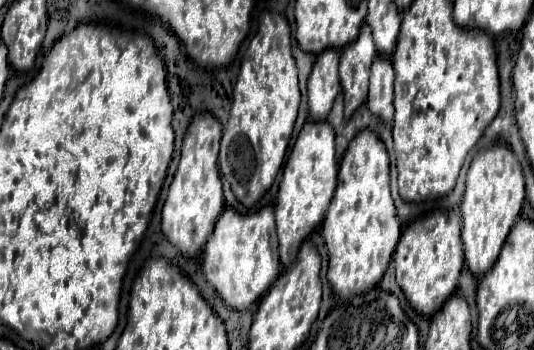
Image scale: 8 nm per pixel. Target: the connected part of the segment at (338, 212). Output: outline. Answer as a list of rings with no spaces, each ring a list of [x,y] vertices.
[[[360,130],[340,162],[338,186],[322,222],[322,236],[330,256],[328,280],[342,298],[374,288],[382,280],[398,244],[400,222],[390,196],[388,166],[386,146],[372,130]]]

